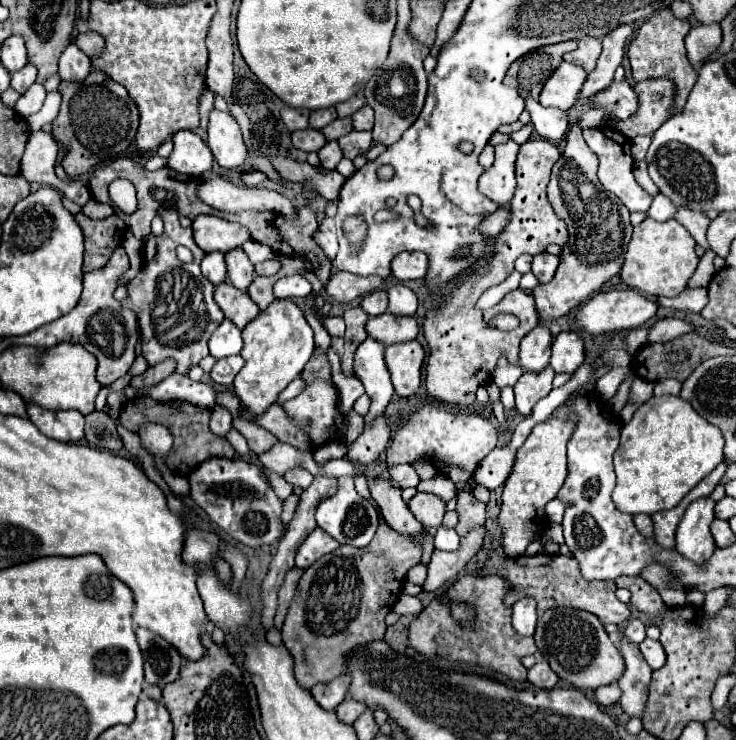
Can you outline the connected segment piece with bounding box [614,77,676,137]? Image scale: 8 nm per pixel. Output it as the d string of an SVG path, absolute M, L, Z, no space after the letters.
M658 77L636 83L634 91L640 99L638 117L634 117L634 121L618 121L614 129L624 133L626 137L630 133L634 133L634 137L652 135L674 113L676 85L668 77Z

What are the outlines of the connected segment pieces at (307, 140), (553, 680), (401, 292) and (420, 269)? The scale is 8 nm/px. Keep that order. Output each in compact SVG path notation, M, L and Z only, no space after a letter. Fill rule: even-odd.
M308 127L308 129L302 129L302 131L294 131L292 133L292 143L294 143L294 147L310 153L310 151L322 149L322 145L326 145L326 139L318 129Z
M542 659L532 669L528 669L528 681L536 689L552 689L558 683L558 675L550 669L550 665Z
M392 285L388 287L388 311L394 315L414 315L418 307L418 299L412 293L412 289L404 285Z
M404 251L404 253L398 253L394 259L392 259L392 275L398 279L398 281L410 281L410 279L422 279L426 275L426 269L428 269L428 261L426 261L426 255L424 253L418 253L418 251Z

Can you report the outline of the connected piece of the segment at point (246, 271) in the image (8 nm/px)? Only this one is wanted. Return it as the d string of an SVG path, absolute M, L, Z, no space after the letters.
M240 247L228 251L226 253L226 265L228 265L228 281L234 287L246 291L248 285L254 281L254 265L248 259L246 251Z

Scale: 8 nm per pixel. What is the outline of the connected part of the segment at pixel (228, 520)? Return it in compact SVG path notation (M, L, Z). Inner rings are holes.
M214 457L198 465L198 469L190 473L188 481L190 499L208 515L212 525L232 539L248 547L262 547L272 545L284 535L284 523L280 519L284 501L276 495L262 469L254 467L254 463L244 459Z

